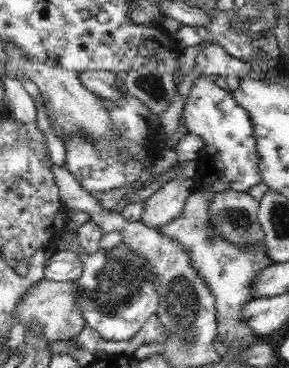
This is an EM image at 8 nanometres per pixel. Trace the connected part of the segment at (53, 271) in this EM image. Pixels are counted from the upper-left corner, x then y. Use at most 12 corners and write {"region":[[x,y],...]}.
{"region":[[76,250],[56,251],[45,266],[47,280],[79,281]]}

